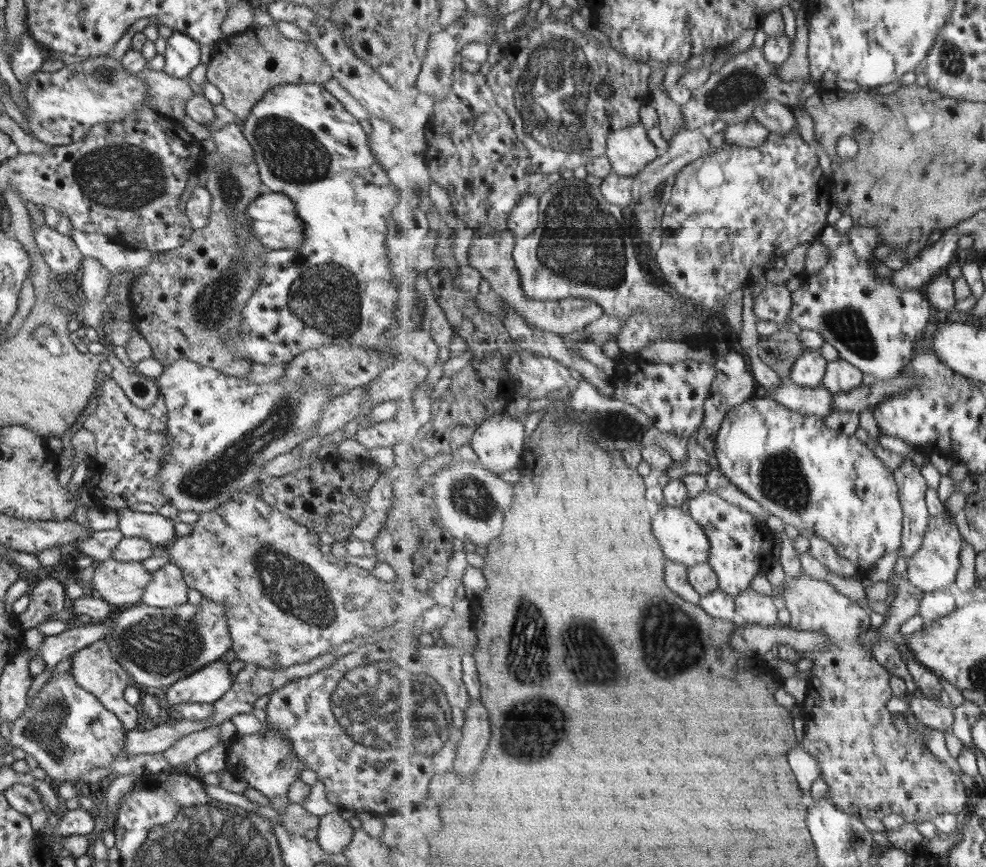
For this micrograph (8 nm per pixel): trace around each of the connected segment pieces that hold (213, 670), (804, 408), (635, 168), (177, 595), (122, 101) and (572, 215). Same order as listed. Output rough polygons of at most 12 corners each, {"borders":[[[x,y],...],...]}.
{"borders":[[[211,661],[167,687],[167,719],[182,702],[212,704],[231,688],[227,663]],[[791,380],[761,395],[806,415],[834,413],[835,394]],[[641,123],[614,131],[606,154],[635,176],[659,156]],[[167,562],[151,572],[139,604],[173,609],[185,604],[181,572]],[[108,54],[20,86],[29,134],[53,147],[146,107]],[[573,177],[514,250],[529,298],[622,319],[683,303],[652,286],[622,208]]]}

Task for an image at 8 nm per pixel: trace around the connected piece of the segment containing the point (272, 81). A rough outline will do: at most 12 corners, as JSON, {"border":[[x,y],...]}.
{"border":[[249,26],[215,43],[206,82],[240,125],[283,84],[323,85],[309,41]]}

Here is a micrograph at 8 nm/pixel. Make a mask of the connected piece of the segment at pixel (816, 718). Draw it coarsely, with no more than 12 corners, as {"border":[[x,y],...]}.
{"border":[[786,580],[812,652],[801,745],[826,797],[883,822],[965,816],[968,788],[888,709],[871,612]]}

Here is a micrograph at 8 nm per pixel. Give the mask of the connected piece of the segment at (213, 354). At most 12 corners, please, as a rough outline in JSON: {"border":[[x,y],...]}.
{"border":[[253,159],[207,174],[207,224],[152,252],[130,320],[164,367],[243,382],[231,354],[268,248]]}

